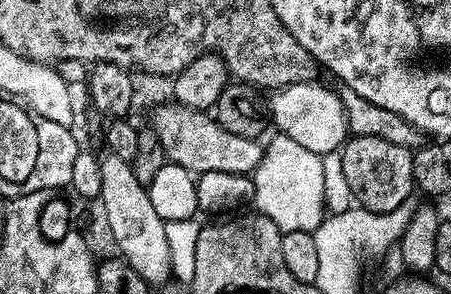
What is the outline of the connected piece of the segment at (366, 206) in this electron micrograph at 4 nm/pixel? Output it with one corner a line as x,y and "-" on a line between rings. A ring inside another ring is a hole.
350,136
340,153
348,188
352,188
354,202
361,209
386,216
393,210
400,209
409,200
410,193
415,193
411,147
388,144
388,140
380,140
376,136

